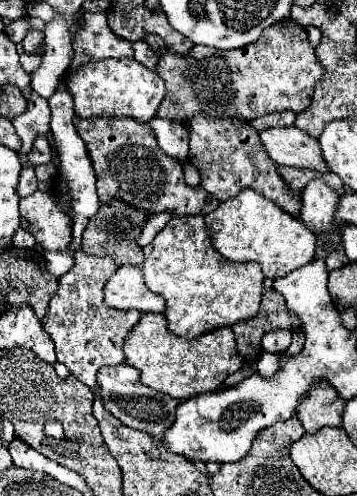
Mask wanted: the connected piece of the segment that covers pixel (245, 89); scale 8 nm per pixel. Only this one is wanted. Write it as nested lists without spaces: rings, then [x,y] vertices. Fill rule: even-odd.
[[[285,19],[265,29],[255,43],[235,51],[217,51],[201,45],[195,45],[189,55],[167,51],[161,55],[157,73],[167,87],[157,115],[187,125],[199,111],[211,117],[241,117],[245,121],[287,109],[303,113],[311,103],[315,83],[323,75],[323,65],[307,39],[305,27]]]

